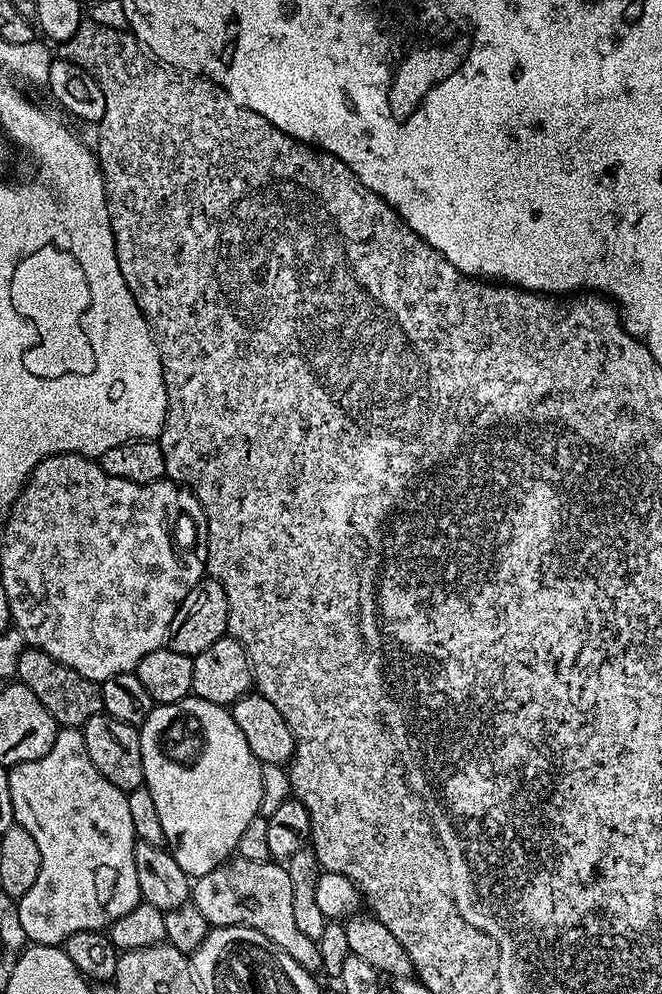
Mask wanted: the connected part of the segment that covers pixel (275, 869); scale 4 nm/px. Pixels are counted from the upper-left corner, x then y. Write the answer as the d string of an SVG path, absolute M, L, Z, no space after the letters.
M233 858L210 870L210 874L195 877L190 903L202 910L202 918L206 918L210 926L229 928L241 924L243 928L266 934L266 938L270 938L276 948L290 954L298 966L316 974L321 971L319 946L296 927L293 899L290 874L283 863Z

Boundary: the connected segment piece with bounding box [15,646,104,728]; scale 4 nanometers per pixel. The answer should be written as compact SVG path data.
M25 647L21 657L18 658L15 679L21 684L30 686L31 692L38 697L38 702L42 702L42 706L50 710L57 725L66 728L80 728L90 718L104 712L100 684L78 674L78 670L50 658L50 654L46 654L40 648Z

